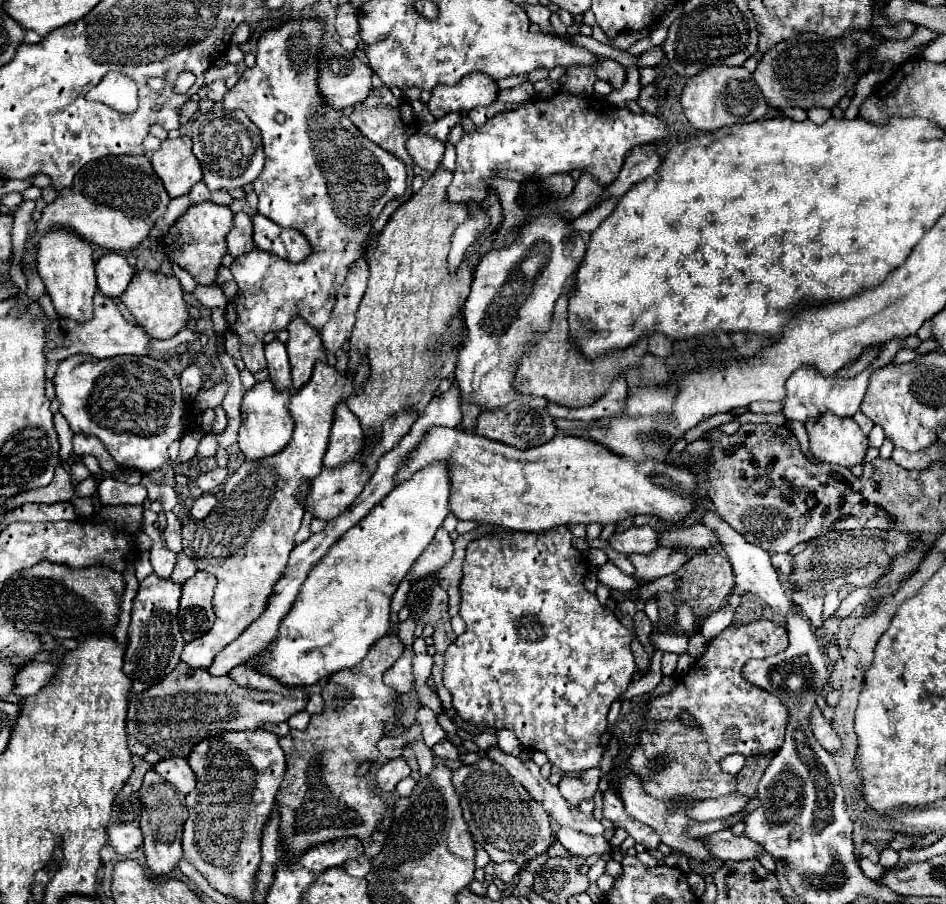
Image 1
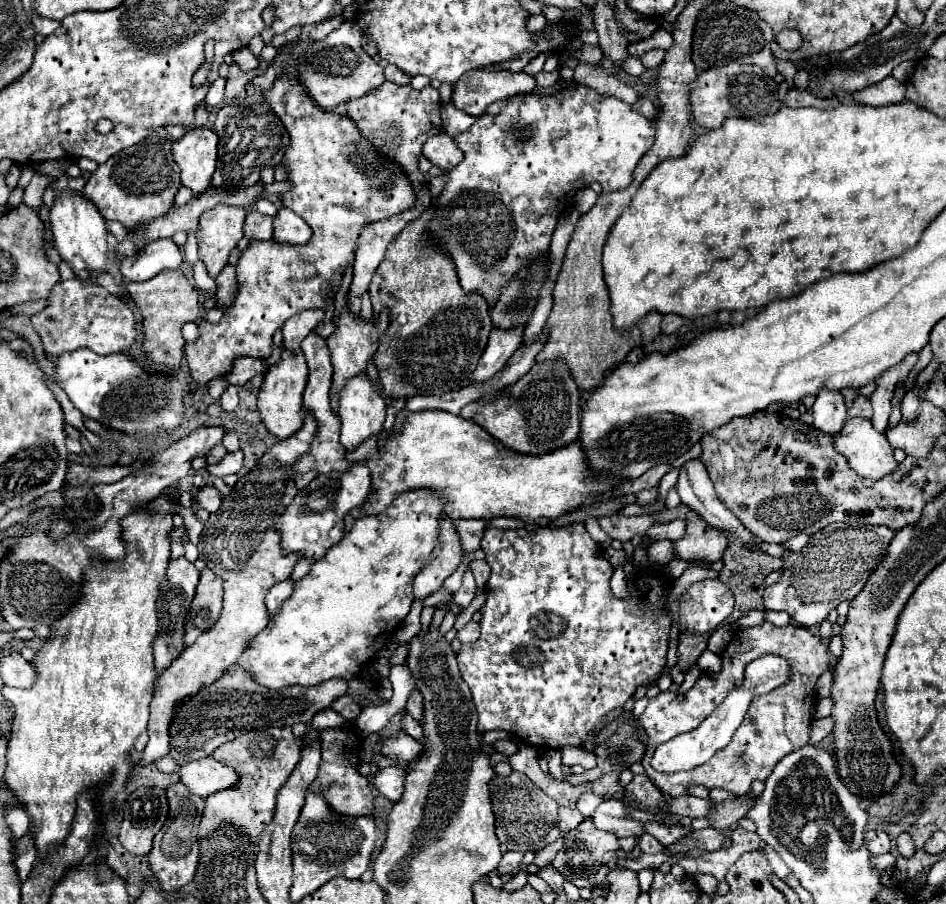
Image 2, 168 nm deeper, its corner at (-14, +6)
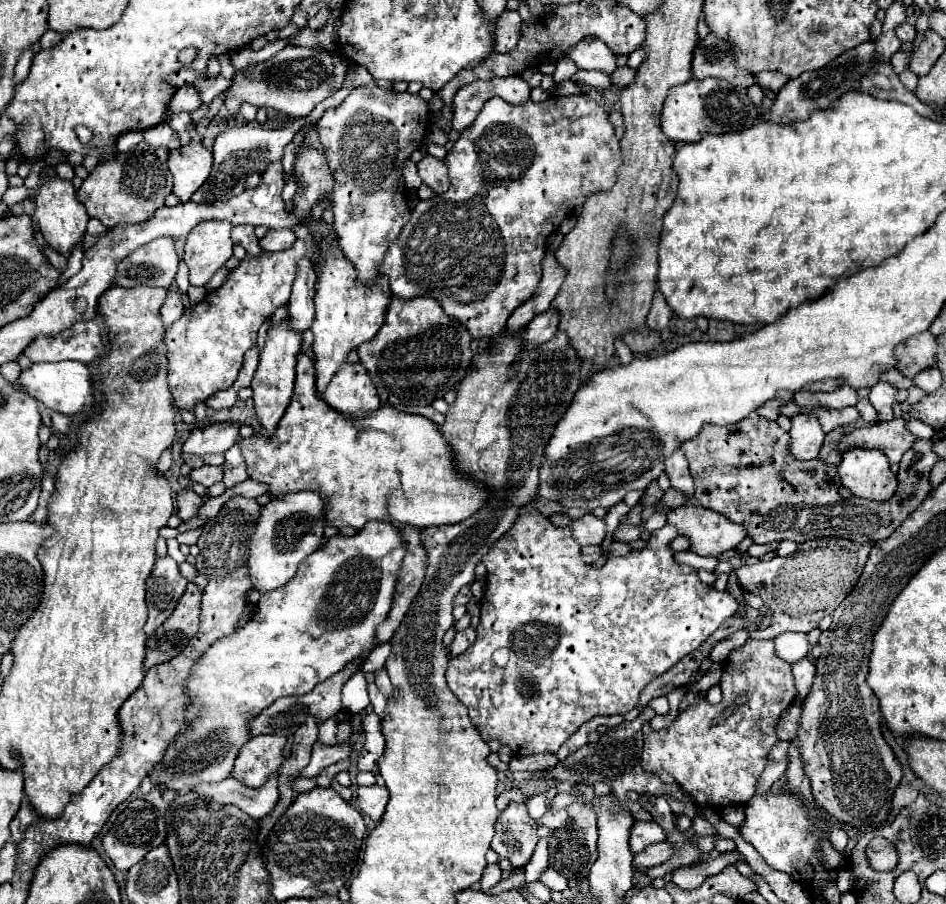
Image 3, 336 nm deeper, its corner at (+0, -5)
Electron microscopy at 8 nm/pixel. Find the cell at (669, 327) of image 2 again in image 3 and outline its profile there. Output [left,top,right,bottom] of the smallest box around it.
[648,289,672,331]

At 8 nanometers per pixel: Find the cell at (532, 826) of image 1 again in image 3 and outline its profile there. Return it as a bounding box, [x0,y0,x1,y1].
[492,803,538,867]

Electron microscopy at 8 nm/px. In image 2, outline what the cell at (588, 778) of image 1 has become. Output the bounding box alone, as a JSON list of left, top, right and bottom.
[578,790,602,816]

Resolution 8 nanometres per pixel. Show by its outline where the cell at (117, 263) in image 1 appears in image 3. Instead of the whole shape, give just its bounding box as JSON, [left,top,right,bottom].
[116,237,180,289]

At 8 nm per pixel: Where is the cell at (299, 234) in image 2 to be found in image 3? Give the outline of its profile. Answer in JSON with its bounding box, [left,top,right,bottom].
[260,229,296,251]

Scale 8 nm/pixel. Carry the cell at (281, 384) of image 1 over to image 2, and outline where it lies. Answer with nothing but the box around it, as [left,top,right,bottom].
[282,310,324,354]

